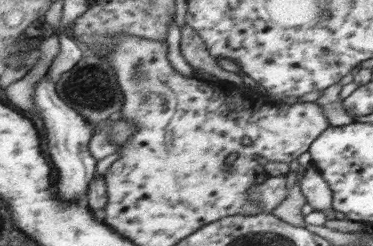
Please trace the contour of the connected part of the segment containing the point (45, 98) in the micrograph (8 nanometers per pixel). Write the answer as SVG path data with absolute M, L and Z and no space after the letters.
M43 77L36 86L33 93L33 102L36 111L44 119L46 125L46 137L50 143L50 159L54 167L58 169L58 181L56 181L56 195L60 199L67 201L85 201L85 193L89 188L90 182L95 179L97 159L92 157L89 152L89 143L93 136L93 127L87 119L80 116L71 104L60 99L59 92L56 91L55 81Z

